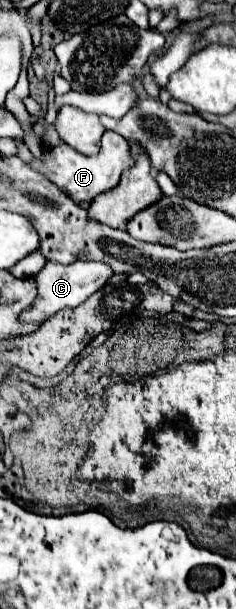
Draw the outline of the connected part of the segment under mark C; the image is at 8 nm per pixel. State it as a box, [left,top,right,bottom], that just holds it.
[20,261,110,323]

